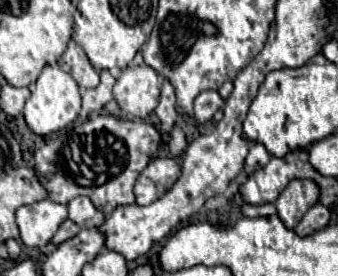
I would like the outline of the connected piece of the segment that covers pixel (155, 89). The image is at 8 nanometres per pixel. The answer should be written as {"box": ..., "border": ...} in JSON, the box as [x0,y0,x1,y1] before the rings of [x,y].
{"box":[114,66,160,118],"border":[[[134,66],[122,70],[114,84],[114,98],[122,112],[146,118],[158,104],[160,78],[150,66]]]}

